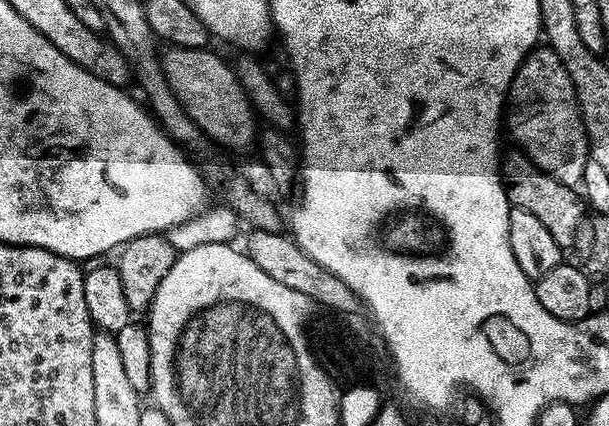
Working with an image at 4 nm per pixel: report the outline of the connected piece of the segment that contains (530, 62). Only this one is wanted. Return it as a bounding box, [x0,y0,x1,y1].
[505,46,589,188]

